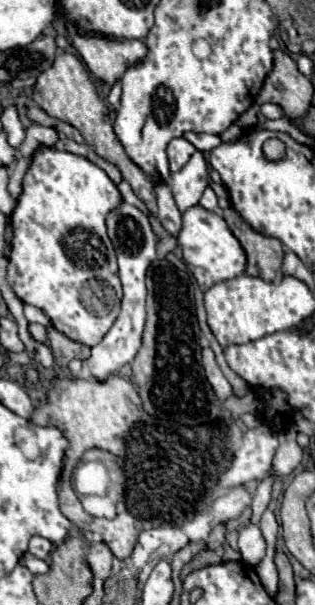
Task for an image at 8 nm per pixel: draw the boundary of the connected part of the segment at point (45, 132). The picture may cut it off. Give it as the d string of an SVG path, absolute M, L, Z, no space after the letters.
M33 123L27 129L27 137L25 137L23 145L19 147L19 153L23 157L31 157L39 147L53 147L55 141L57 141L57 131L55 129Z

